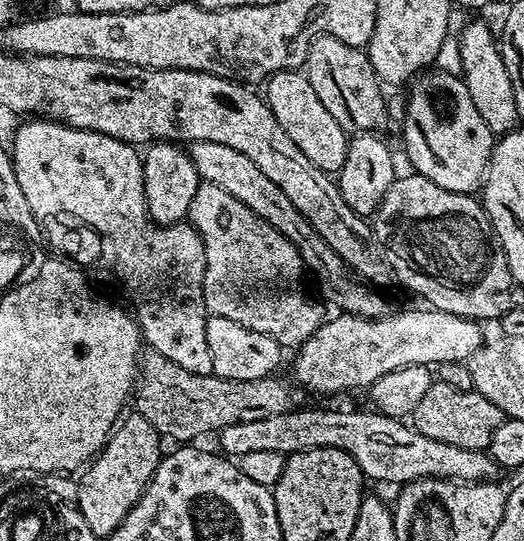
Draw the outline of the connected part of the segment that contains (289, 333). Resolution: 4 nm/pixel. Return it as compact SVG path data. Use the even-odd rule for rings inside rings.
M201 183L195 190L187 217L201 236L205 247L205 277L203 294L209 316L231 318L239 326L259 330L275 338L282 349L293 350L323 322L322 317L301 316L309 304L297 289L297 279L303 276L301 255L283 234L261 220L239 198L233 198L214 184Z

